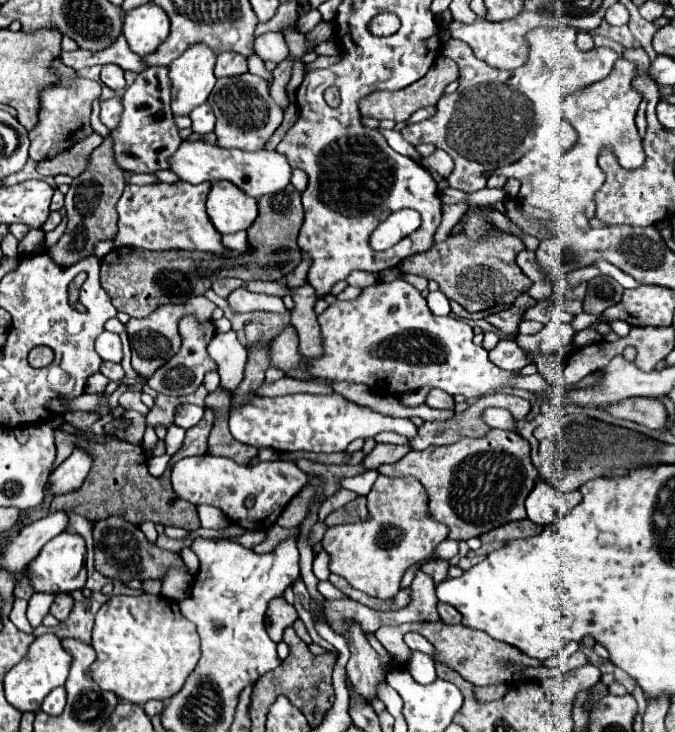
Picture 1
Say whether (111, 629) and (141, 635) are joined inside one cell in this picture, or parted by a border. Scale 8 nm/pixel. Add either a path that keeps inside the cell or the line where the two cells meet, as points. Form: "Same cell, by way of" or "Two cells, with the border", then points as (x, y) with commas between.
Same cell, by way of (124, 623)

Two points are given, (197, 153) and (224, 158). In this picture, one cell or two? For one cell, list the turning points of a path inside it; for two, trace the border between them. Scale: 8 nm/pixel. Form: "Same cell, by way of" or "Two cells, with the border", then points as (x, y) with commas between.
Same cell, by way of (211, 152)

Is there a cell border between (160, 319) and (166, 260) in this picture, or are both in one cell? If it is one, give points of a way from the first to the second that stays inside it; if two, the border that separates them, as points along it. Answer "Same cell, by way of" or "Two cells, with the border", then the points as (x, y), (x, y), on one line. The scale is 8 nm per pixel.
Two cells, with the border (131, 318), (147, 317), (161, 304), (182, 304), (189, 301), (193, 296), (204, 295)

